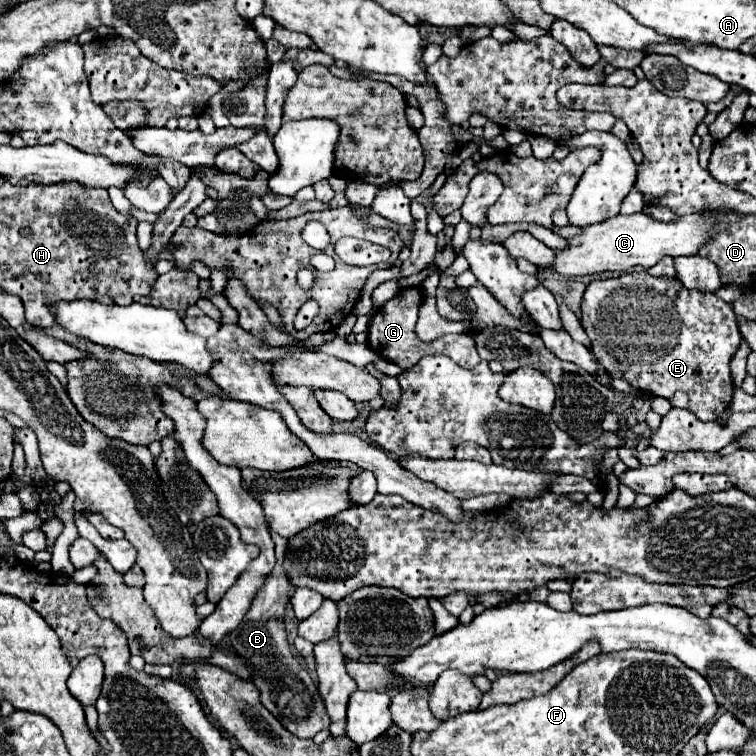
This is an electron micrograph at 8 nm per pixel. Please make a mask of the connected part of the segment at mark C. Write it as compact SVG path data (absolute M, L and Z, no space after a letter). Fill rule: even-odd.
M644 213L636 215L616 215L602 223L592 223L582 229L580 235L566 239L566 249L554 251L554 261L548 269L564 277L584 277L604 271L628 271L630 267L640 265L642 269L654 267L662 257L678 255L696 255L700 245L710 239L712 225L716 225L710 215L686 215L672 223L662 223L646 217Z

